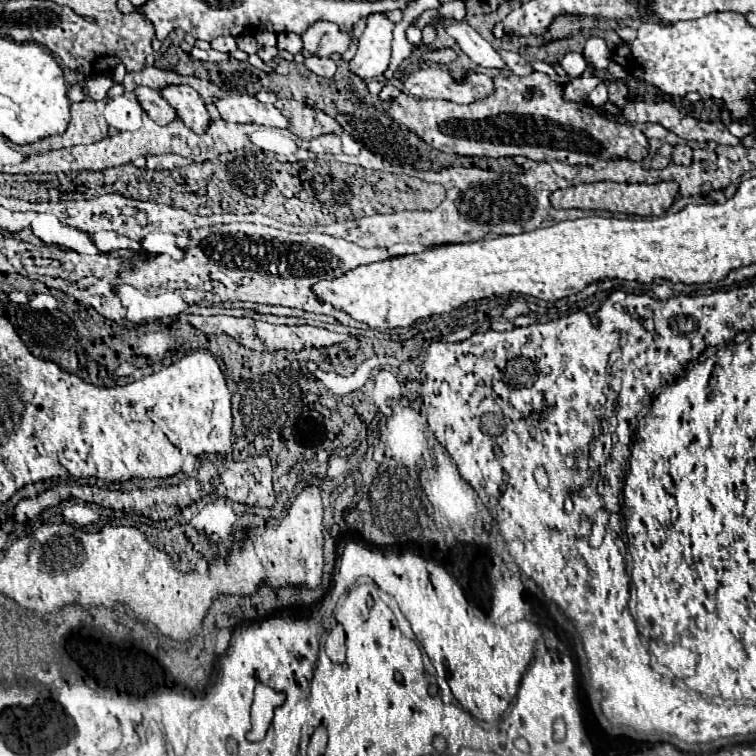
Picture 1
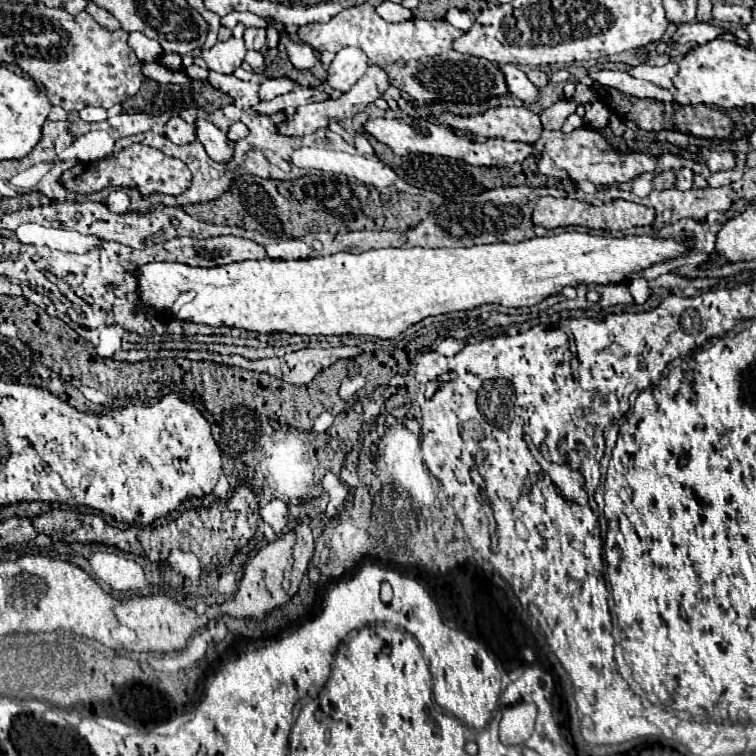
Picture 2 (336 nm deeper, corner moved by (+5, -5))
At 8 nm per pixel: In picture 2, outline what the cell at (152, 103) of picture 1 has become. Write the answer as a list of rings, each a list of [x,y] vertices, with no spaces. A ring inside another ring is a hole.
[[[174,115],[164,125],[164,135],[176,145],[186,145],[186,143],[192,143],[196,139],[196,127],[186,123],[182,117]]]

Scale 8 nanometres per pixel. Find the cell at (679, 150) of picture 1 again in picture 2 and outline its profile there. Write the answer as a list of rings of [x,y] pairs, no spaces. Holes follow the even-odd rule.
[[[682,167],[682,169],[678,169],[676,171],[676,187],[678,189],[690,189],[692,187],[692,169],[686,169],[686,167]]]

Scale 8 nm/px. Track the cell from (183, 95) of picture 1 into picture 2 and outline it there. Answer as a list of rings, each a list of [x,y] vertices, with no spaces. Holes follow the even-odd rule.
[[[196,119],[196,135],[198,141],[204,145],[206,153],[214,159],[214,161],[228,161],[228,157],[232,157],[232,149],[234,143],[228,141],[226,133],[222,133],[216,125],[212,125],[206,119]]]

